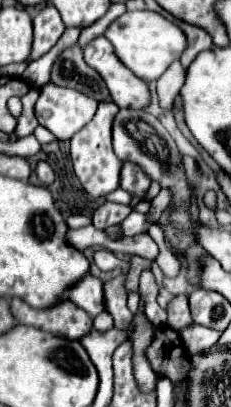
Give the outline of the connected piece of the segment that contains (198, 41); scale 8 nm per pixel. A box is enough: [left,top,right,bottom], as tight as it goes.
[175,21,213,69]

